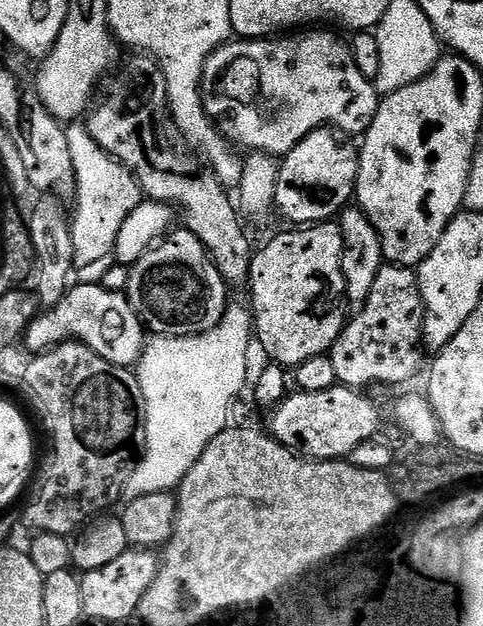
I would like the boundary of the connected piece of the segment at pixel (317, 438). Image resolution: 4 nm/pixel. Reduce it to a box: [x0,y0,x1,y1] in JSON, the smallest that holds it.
[270,387,379,461]

